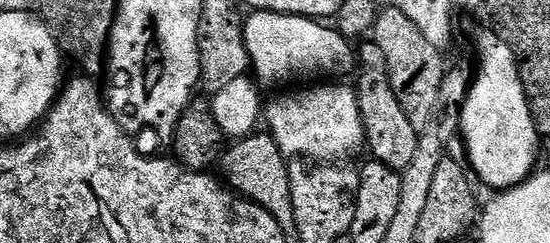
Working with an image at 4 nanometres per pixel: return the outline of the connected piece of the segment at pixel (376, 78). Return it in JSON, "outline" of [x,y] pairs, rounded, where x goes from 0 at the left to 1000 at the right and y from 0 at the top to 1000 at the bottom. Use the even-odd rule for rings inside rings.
{"outline":[[[665,160],[647,202],[647,379],[653,457],[664,531],[664,593],[673,613],[671,642],[678,658],[698,671],[707,695],[733,700],[749,671],[756,642],[762,519],[735,473],[735,440],[727,440],[727,407],[720,407],[720,374],[713,374],[713,342],[705,309],[705,243],[698,243],[698,210],[678,160]]]}

